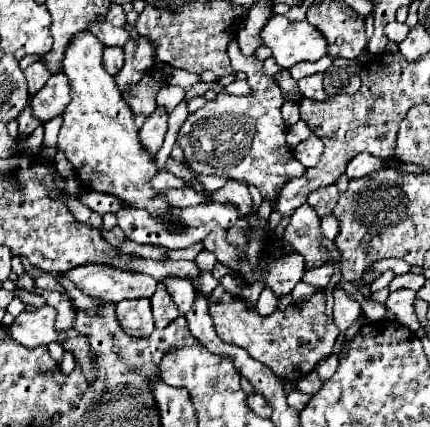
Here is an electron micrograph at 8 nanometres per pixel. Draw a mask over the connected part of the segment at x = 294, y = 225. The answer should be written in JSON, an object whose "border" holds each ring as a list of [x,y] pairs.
{"border":[[[308,204],[300,206],[290,220],[290,226],[284,230],[284,240],[290,242],[290,246],[304,256],[306,270],[318,268],[330,260],[330,252],[320,244],[322,240],[320,232],[320,218],[310,210]]]}

